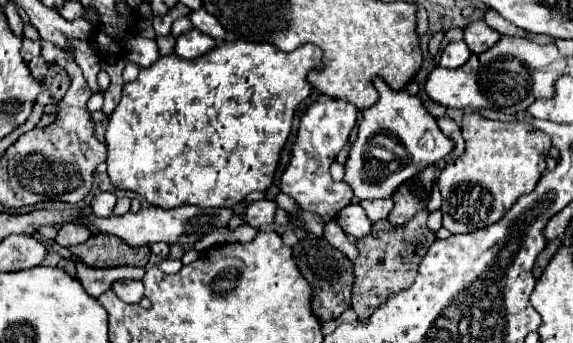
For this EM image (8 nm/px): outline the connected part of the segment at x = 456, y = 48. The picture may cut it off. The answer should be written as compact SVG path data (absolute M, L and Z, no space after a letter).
M453 41L453 43L447 43L445 49L441 51L439 65L447 69L455 69L455 67L461 67L469 59L469 55L471 51L465 41Z

